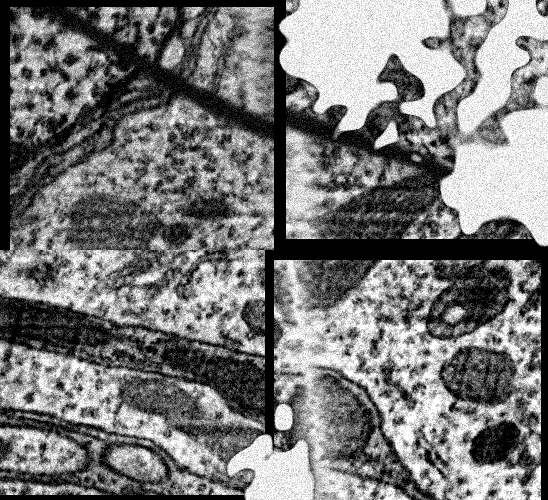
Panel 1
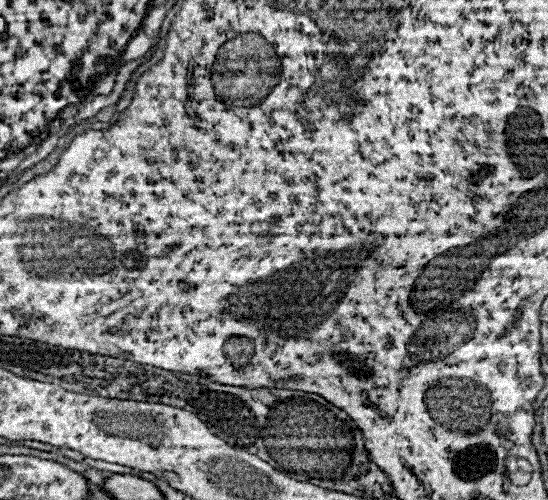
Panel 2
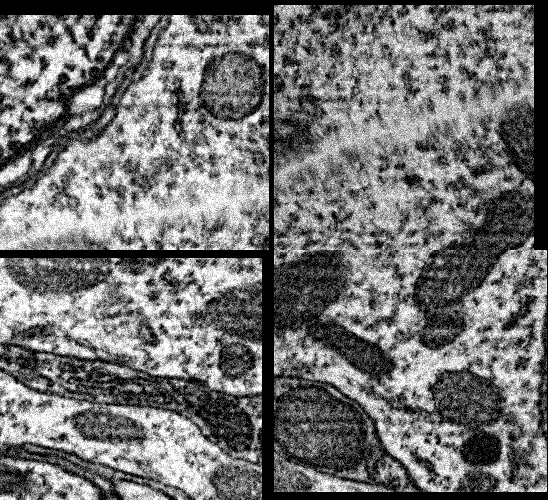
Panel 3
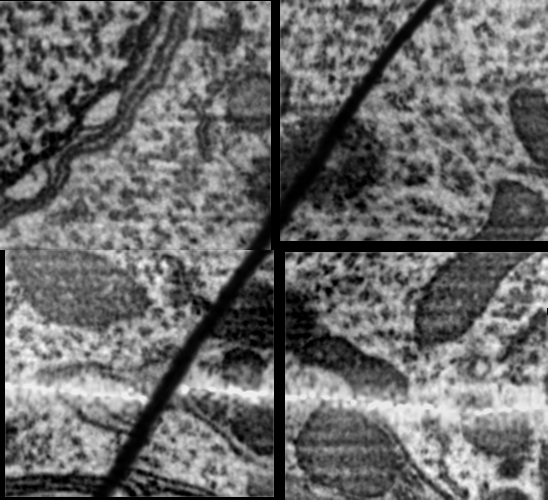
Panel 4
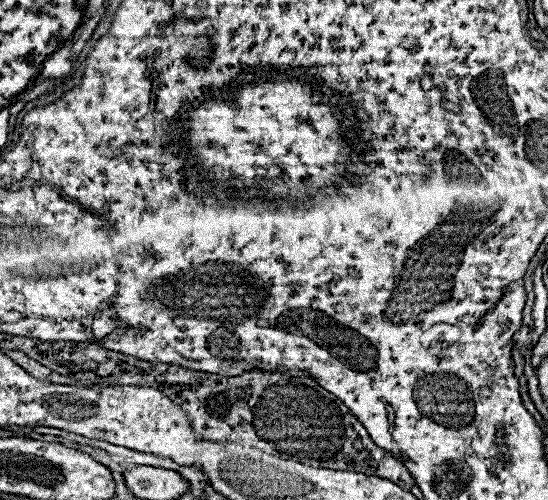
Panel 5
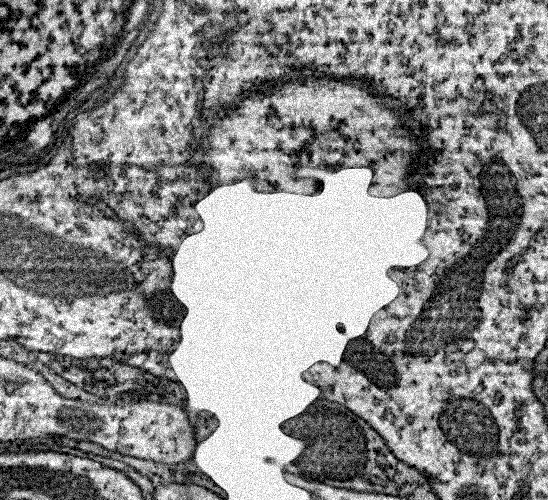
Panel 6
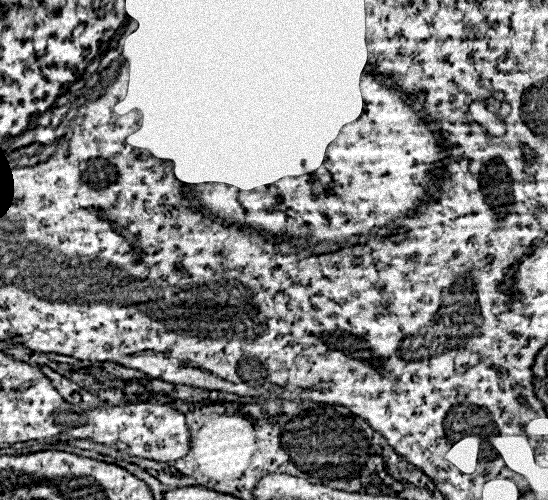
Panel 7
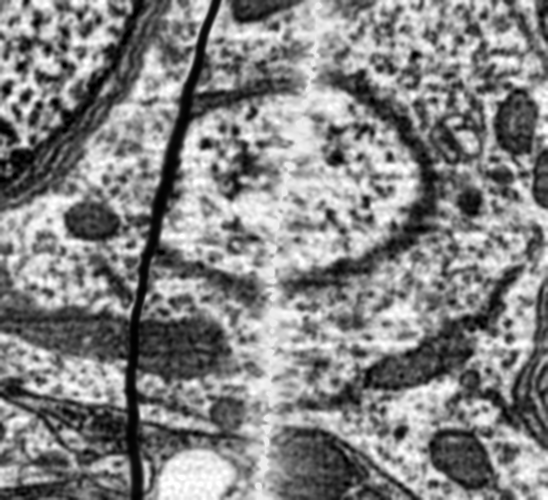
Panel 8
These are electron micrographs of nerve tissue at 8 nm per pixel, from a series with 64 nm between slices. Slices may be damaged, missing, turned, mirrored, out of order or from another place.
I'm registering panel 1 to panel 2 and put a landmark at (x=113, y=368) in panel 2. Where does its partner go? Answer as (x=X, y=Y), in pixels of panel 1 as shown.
(x=135, y=338)

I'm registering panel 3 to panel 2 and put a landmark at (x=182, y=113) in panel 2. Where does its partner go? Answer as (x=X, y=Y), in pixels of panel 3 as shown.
(x=170, y=129)

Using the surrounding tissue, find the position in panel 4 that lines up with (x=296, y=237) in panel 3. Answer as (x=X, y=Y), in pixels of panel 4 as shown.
(x=295, y=232)

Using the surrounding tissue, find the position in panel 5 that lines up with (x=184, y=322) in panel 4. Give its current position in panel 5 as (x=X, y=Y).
(x=132, y=272)

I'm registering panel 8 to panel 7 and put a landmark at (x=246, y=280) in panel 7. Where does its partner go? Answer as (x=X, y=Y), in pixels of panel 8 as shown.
(x=224, y=318)

